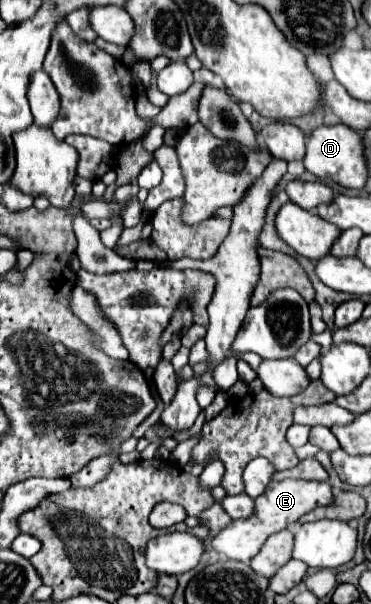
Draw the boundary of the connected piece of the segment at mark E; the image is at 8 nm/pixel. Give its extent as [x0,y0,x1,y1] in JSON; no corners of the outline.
[212,479,332,561]

